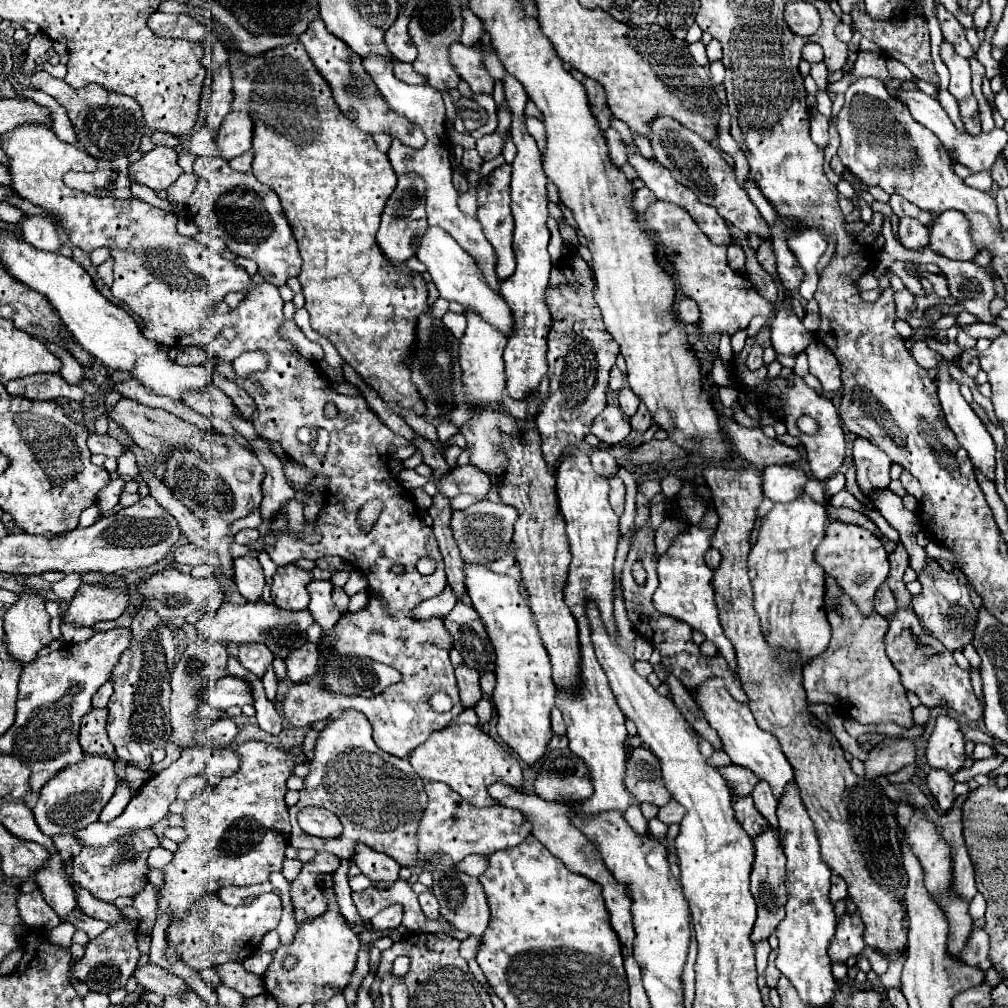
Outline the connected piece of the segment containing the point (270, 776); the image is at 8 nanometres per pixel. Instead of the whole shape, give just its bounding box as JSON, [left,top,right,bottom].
[158,742,302,924]

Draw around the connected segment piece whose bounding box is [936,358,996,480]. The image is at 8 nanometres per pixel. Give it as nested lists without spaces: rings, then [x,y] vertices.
[[[940,360],[936,366],[936,384],[938,384],[938,398],[942,404],[942,412],[946,418],[946,424],[950,426],[950,430],[954,432],[956,440],[960,442],[962,448],[966,448],[974,468],[982,470],[982,474],[990,480],[994,480],[994,440],[990,436],[990,432],[986,430],[986,426],[980,422],[980,418],[974,414],[974,410],[968,406],[968,402],[962,398],[958,382],[950,376],[950,362],[948,360]]]

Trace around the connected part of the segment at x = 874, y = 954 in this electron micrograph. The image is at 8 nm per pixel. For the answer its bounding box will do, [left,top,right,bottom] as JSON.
[861,946,888,977]

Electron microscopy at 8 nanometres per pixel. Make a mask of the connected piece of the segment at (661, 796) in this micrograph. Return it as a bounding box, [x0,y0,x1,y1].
[626,746,670,806]

